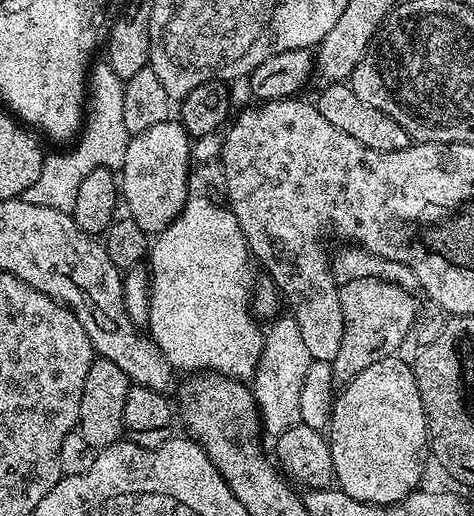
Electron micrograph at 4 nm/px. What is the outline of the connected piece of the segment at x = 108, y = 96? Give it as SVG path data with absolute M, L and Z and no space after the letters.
M106 62L96 63L89 72L89 111L81 128L81 135L74 141L72 152L55 152L44 155L41 175L29 190L25 190L22 199L37 206L49 206L53 210L71 212L77 202L77 186L81 178L98 168L108 167L107 156L118 157L121 149L131 141L125 130L125 117L122 104L125 102L125 81L111 69Z

